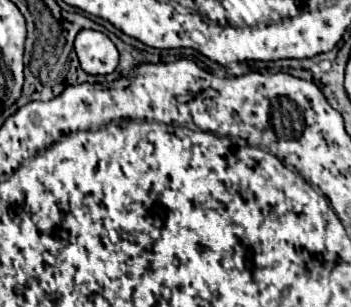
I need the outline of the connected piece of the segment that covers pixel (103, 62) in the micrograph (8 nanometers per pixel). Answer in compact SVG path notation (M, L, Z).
M81 30L74 41L81 68L87 74L111 74L117 68L119 52L115 44L97 30Z

